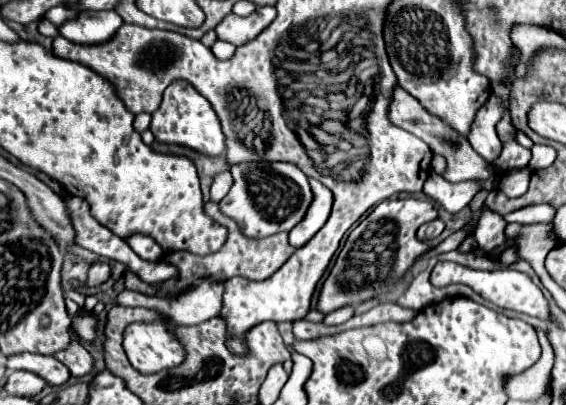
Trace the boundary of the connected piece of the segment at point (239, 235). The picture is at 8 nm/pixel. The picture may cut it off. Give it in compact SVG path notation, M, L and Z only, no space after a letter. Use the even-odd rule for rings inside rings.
M208 201L204 205L204 211L216 219L220 225L228 227L228 239L224 243L224 247L212 255L192 255L192 253L182 253L182 251L174 251L174 253L166 253L162 257L162 261L166 261L168 265L176 267L178 269L178 275L174 279L168 279L168 281L162 281L162 283L144 283L134 271L126 269L124 273L124 285L126 289L132 289L132 291L140 291L140 293L150 293L150 295L158 295L158 297L174 297L178 293L186 293L194 287L198 287L202 283L202 279L210 279L210 281L218 281L218 283L224 283L232 277L246 277L250 281L264 281L268 279L270 275L274 275L288 259L290 255L296 251L290 243L288 243L288 233L276 233L276 235L270 235L270 237L264 237L264 239L250 239L246 237L234 219L226 217L222 211L220 211L220 205L214 203L214 201Z

